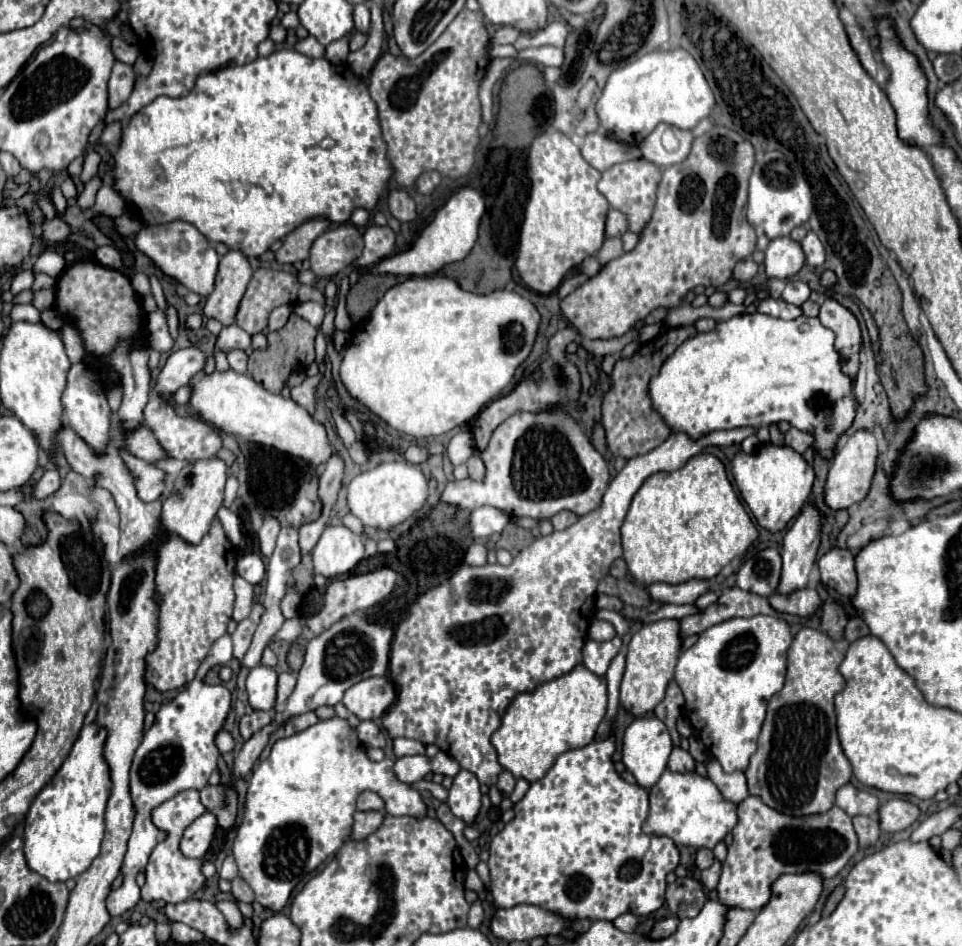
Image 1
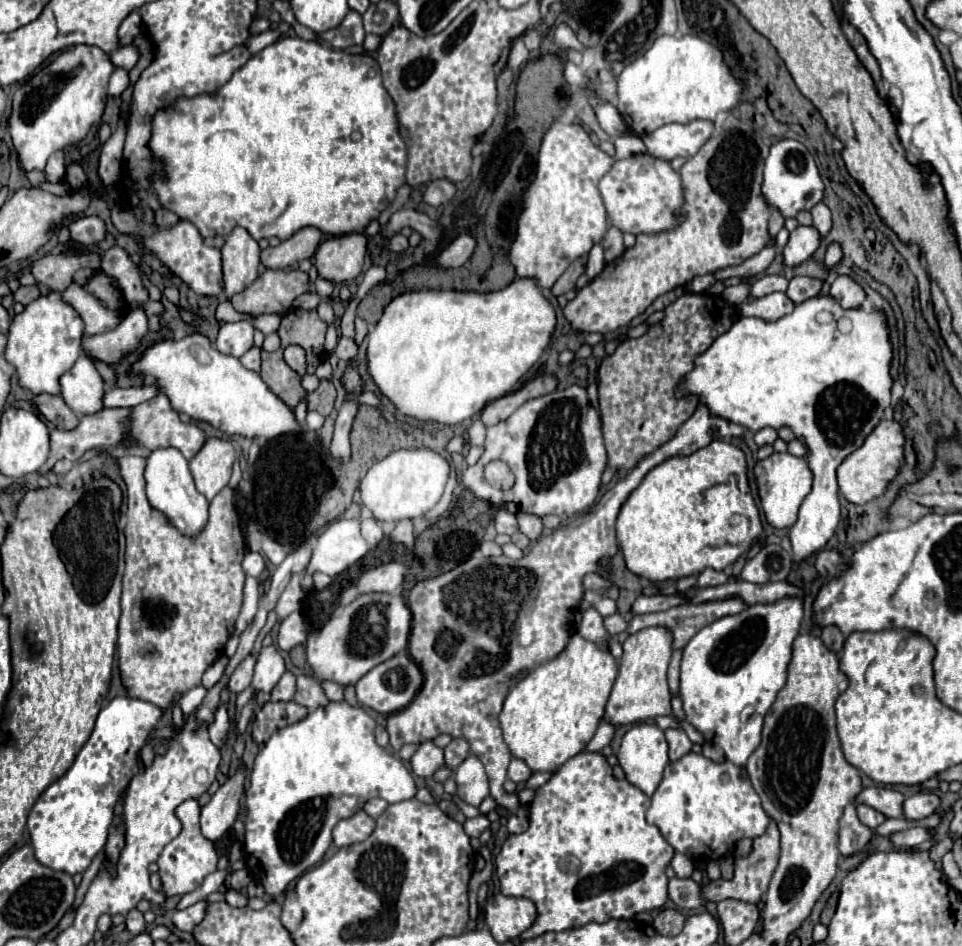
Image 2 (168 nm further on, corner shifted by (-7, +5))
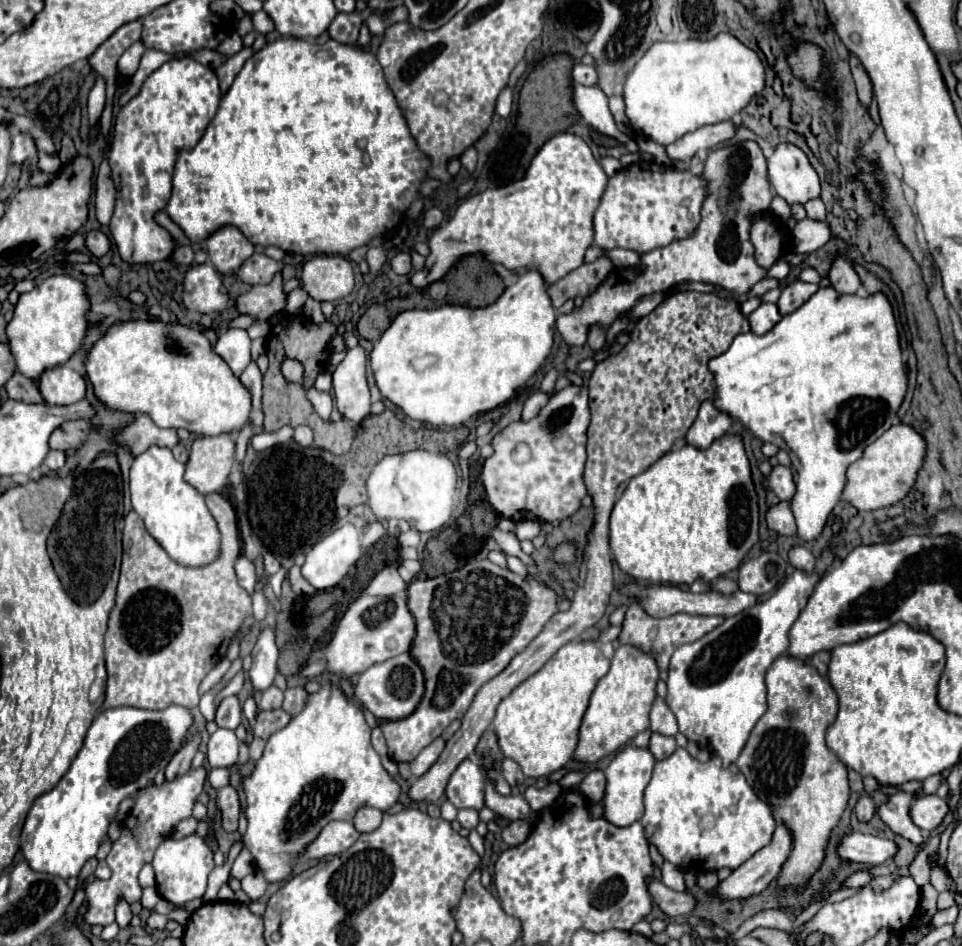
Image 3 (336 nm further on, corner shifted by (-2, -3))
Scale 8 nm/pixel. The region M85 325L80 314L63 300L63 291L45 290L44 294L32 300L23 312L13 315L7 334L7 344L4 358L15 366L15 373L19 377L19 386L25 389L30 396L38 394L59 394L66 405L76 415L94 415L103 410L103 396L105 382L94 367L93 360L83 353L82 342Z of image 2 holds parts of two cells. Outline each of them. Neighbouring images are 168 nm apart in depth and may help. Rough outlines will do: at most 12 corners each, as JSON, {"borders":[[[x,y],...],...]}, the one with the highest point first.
{"borders":[[[45,290],[13,315],[4,358],[30,396],[59,394],[85,325]],[[88,355],[60,376],[76,415],[103,410],[105,382]]]}

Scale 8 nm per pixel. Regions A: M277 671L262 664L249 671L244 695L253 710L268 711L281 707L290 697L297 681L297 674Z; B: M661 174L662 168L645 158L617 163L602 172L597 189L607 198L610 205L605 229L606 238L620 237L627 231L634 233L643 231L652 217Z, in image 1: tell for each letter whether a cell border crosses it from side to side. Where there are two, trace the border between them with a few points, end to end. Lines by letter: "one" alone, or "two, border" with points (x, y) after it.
A: two, border (279, 671), (277, 674), (275, 697), (275, 704), (277, 706)
B: two, border (610, 208), (617, 208), (623, 213), (627, 219), (628, 230)

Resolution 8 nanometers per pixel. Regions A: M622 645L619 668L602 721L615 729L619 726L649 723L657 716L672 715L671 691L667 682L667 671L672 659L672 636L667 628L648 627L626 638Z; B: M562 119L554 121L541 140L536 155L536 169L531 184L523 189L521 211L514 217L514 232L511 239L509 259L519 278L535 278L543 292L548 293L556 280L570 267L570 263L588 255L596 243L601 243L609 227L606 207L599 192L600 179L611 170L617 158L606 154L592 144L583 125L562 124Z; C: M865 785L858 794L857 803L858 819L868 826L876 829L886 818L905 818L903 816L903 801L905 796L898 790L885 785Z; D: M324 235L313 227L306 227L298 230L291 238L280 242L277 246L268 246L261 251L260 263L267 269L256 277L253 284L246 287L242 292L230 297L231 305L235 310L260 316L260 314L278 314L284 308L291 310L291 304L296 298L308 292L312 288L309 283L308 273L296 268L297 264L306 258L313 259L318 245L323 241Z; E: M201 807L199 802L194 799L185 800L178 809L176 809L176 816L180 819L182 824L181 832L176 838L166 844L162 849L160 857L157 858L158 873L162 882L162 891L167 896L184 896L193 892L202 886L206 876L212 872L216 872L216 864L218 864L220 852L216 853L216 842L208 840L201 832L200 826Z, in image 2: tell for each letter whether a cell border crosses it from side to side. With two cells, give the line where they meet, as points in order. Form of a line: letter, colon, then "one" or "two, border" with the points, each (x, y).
A: one
B: one
C: two, border (857, 803), (866, 803), (886, 817)
D: two, border (295, 267), (281, 268), (267, 269)
E: one

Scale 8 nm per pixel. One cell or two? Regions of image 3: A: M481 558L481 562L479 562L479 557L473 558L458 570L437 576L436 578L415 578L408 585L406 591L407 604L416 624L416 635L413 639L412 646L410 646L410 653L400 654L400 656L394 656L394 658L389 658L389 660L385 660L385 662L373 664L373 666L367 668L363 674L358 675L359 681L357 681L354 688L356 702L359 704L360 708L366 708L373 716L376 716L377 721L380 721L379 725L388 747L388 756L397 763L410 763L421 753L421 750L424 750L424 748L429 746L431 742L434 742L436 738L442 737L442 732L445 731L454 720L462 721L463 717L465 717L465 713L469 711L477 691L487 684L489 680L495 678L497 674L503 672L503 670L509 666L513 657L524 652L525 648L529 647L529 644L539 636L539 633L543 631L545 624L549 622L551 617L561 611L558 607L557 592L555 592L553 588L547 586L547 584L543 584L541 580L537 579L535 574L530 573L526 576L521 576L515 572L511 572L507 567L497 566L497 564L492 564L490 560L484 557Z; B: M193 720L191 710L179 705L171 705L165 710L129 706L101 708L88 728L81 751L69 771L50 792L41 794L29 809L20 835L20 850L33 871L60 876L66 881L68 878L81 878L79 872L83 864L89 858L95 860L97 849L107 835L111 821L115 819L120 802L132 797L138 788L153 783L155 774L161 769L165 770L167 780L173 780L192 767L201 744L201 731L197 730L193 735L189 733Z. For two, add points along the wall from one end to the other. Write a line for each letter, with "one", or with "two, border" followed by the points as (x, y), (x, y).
A: two, border (410, 652), (410, 656), (423, 674), (421, 699), (413, 711), (404, 717), (380, 722)
B: two, border (189, 733), (186, 740), (173, 753), (165, 769)

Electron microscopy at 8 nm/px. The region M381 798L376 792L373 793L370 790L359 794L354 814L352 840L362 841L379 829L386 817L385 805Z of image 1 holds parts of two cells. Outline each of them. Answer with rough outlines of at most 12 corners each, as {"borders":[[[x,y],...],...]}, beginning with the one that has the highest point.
{"borders":[[[370,790],[359,794],[356,810],[384,810],[383,799]],[[386,813],[354,814],[352,840],[362,841],[383,823]]]}

